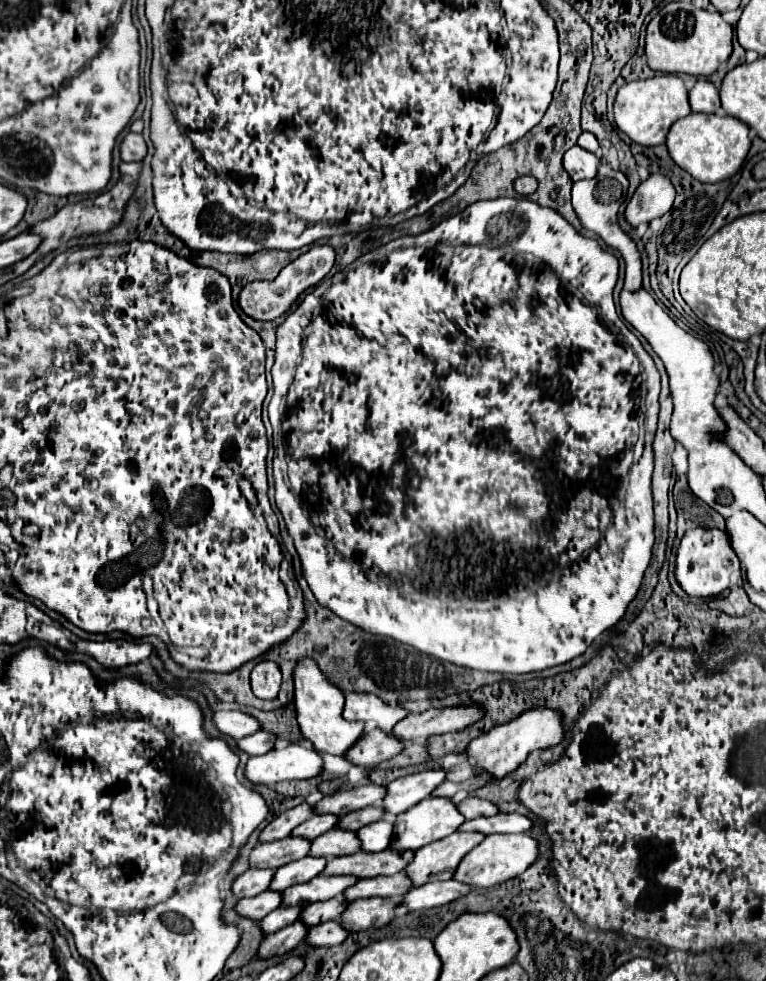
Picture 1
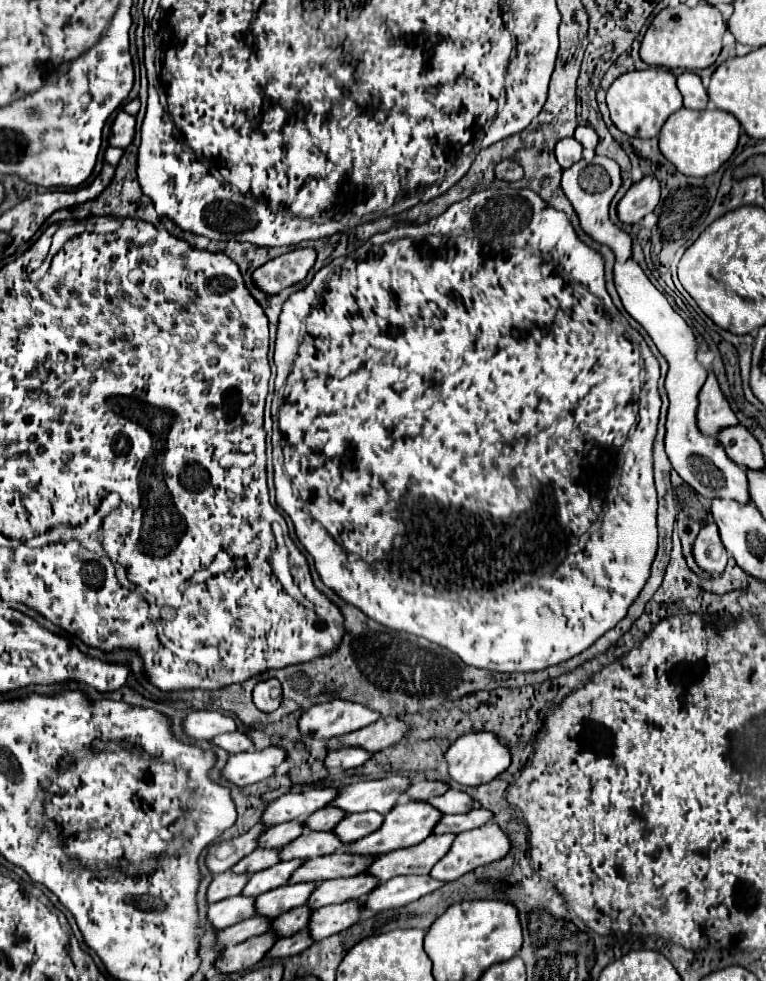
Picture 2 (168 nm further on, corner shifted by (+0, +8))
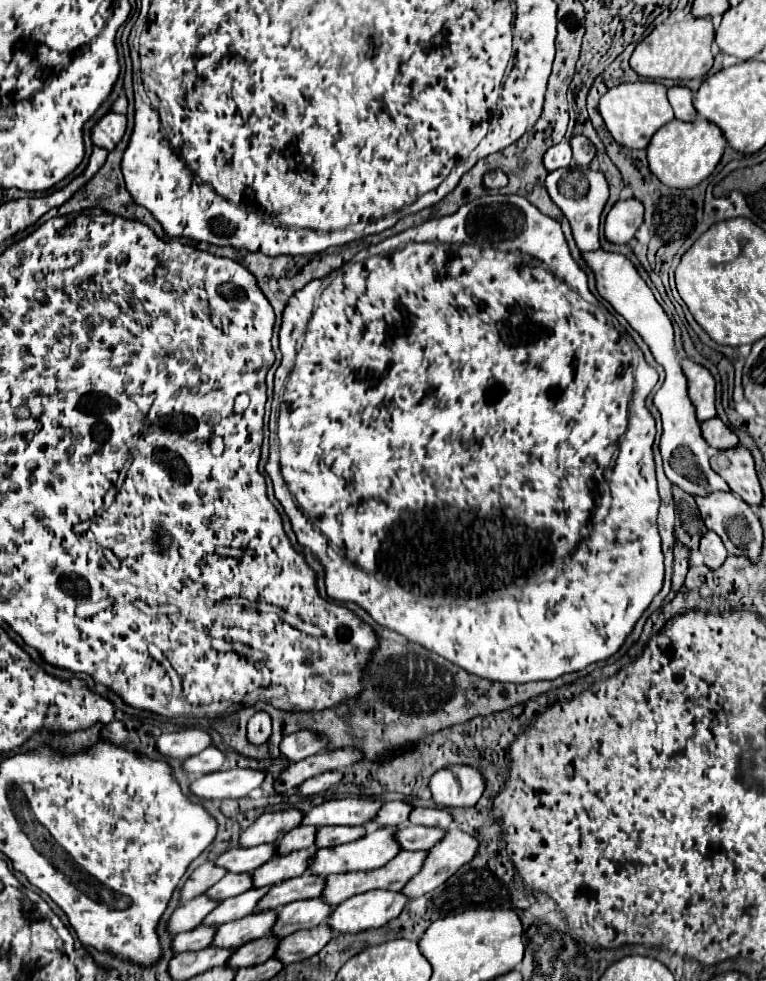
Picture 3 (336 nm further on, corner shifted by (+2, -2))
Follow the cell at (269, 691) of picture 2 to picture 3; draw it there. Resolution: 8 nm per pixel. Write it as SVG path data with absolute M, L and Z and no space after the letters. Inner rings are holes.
M258 711L250 721L248 721L248 739L252 743L264 743L268 741L272 733L272 719L266 711Z

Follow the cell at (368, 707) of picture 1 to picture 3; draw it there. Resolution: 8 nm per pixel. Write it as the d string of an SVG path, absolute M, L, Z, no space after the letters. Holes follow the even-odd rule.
M302 729L302 731L296 731L296 733L282 739L280 751L290 761L302 761L310 755L324 751L324 737L316 737L316 733L308 733Z

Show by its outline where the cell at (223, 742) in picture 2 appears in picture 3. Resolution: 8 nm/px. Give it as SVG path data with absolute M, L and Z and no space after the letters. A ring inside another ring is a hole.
M210 745L208 749L204 749L202 753L194 755L194 757L188 757L184 761L184 769L198 777L198 775L206 775L206 773L212 773L212 771L218 771L222 769L222 765L228 761L228 753L226 751L220 751L218 747Z

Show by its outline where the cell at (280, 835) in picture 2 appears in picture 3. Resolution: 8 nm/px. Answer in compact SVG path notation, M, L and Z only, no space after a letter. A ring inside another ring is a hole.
M264 843L264 845L252 847L252 849L244 849L244 847L230 849L230 851L222 853L216 859L216 863L224 865L228 871L244 873L244 871L254 871L256 867L264 865L264 861L270 861L276 855L278 855L276 845L274 843Z

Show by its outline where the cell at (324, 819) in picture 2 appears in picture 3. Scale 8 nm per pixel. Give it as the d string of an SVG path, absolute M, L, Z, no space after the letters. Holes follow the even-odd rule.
M300 825L300 827L292 829L278 843L278 855L286 855L286 853L292 853L298 849L312 847L316 841L316 833L318 833L318 827L312 827L312 825Z

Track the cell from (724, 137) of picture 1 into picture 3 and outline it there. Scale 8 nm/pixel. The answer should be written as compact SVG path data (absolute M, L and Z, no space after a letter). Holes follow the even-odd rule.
M708 119L696 121L670 121L668 125L660 127L650 145L648 145L648 163L650 169L660 181L668 187L688 189L700 185L720 163L726 149L726 137L722 135L718 125L712 125Z

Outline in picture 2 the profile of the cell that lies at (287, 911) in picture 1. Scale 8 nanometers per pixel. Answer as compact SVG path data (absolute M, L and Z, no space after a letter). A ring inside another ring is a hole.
M258 915L238 923L238 925L232 925L232 927L226 927L224 931L218 931L216 935L216 943L218 945L238 945L250 937L256 937L256 935L262 935L270 929L270 919L258 919Z

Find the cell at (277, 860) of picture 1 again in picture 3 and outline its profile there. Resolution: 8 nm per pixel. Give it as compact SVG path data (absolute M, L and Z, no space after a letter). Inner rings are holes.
M228 873L216 885L212 885L206 893L218 901L228 897L236 897L252 887L252 873Z

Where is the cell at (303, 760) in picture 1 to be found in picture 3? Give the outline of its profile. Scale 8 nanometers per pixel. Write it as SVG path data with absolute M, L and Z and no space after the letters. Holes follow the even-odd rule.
M222 769L194 779L190 791L200 799L240 799L260 787L264 777L260 769Z

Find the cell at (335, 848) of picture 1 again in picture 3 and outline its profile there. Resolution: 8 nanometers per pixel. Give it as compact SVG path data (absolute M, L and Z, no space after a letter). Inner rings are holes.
M302 849L302 851L292 851L288 855L278 855L264 863L262 867L252 871L254 887L262 885L272 885L272 883L282 883L290 877L304 875L308 871L308 857L312 857L316 849Z

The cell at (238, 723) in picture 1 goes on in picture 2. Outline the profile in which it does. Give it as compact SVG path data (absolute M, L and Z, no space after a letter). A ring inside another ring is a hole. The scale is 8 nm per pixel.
M192 711L182 721L182 729L190 739L212 739L220 733L230 733L236 729L232 717L218 711Z

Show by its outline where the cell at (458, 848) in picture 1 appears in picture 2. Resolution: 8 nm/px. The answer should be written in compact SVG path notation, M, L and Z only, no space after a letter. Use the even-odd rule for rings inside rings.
M428 835L418 847L406 847L376 857L366 873L378 881L392 879L394 875L428 875L434 863L446 855L452 841L454 835Z

